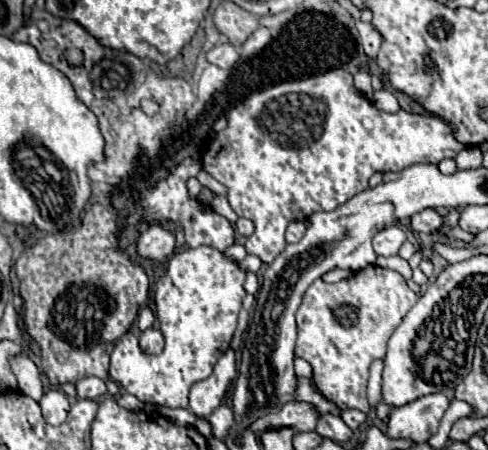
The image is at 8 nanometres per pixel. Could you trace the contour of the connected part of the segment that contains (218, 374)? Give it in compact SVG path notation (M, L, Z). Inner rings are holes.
M227 349L221 355L219 363L215 365L211 377L207 377L203 381L197 381L191 387L189 409L197 417L209 417L211 411L221 405L221 401L227 393L227 385L233 381L235 375L237 375L237 371L235 371L235 353L233 353L233 349Z

